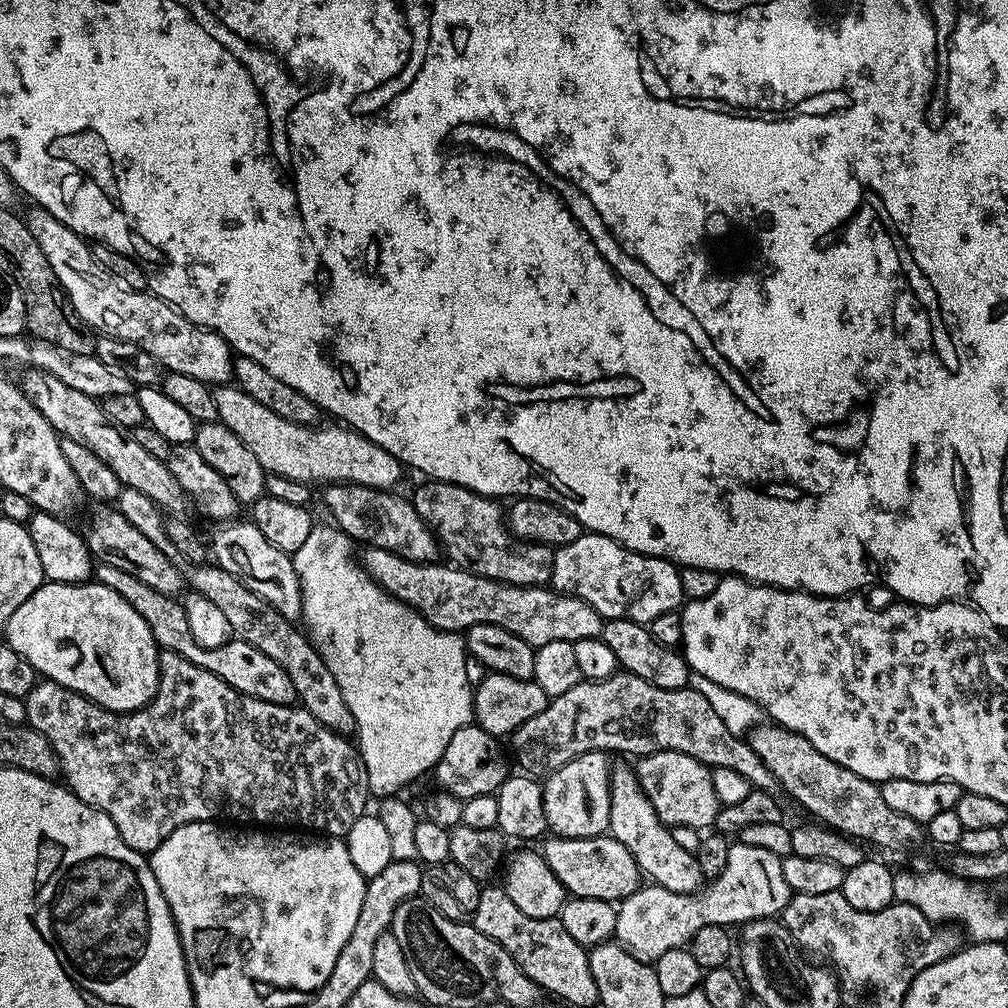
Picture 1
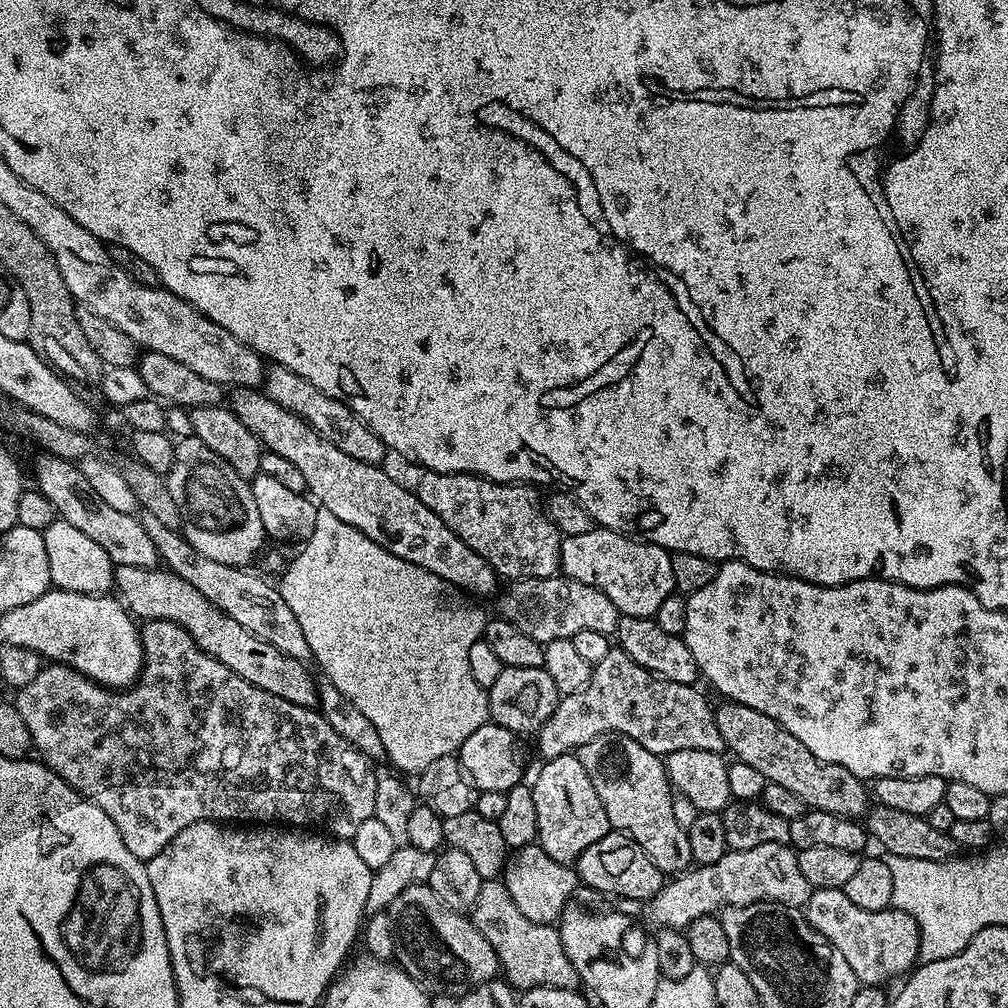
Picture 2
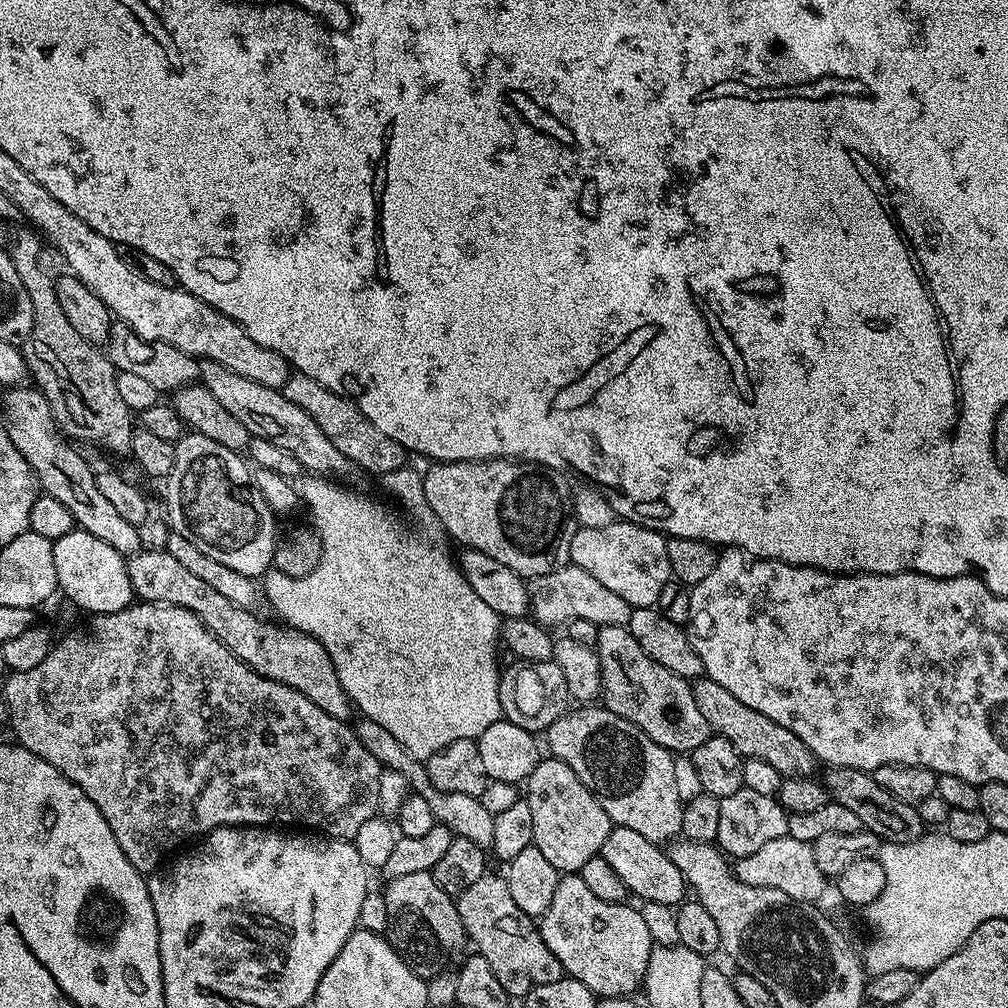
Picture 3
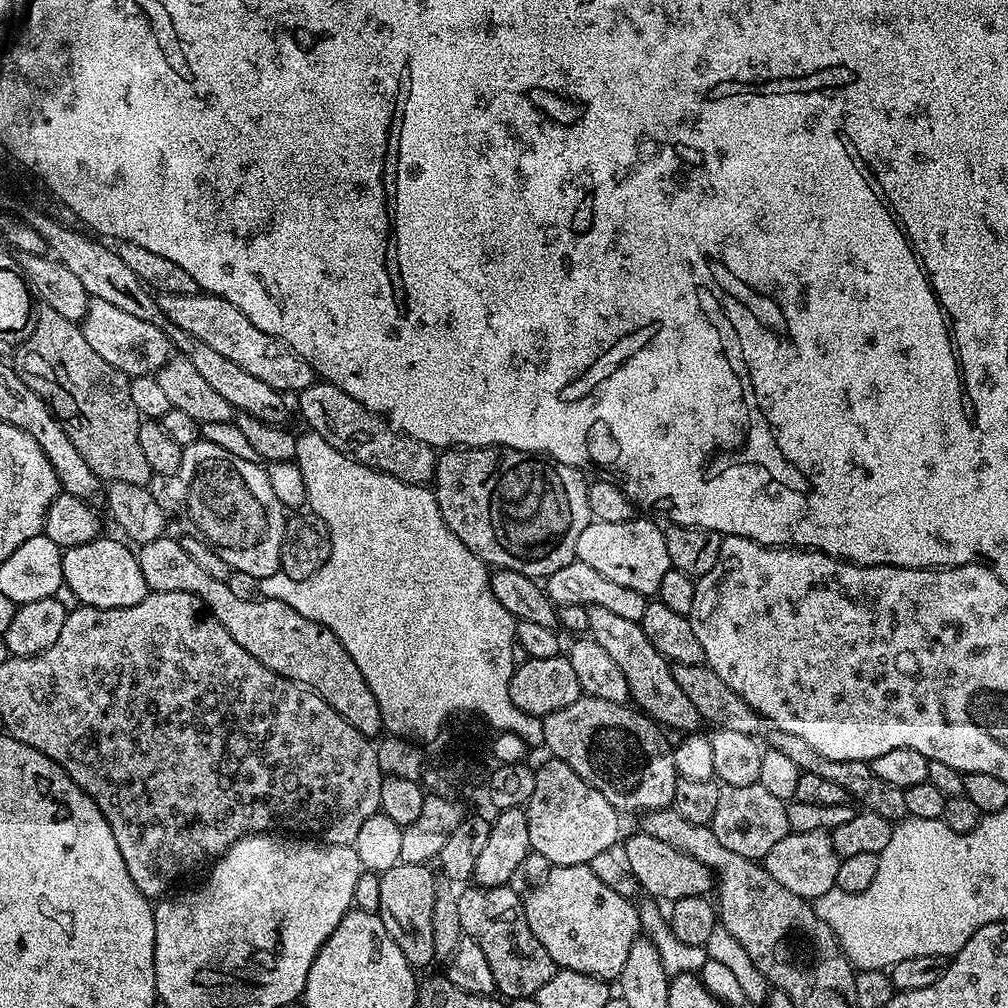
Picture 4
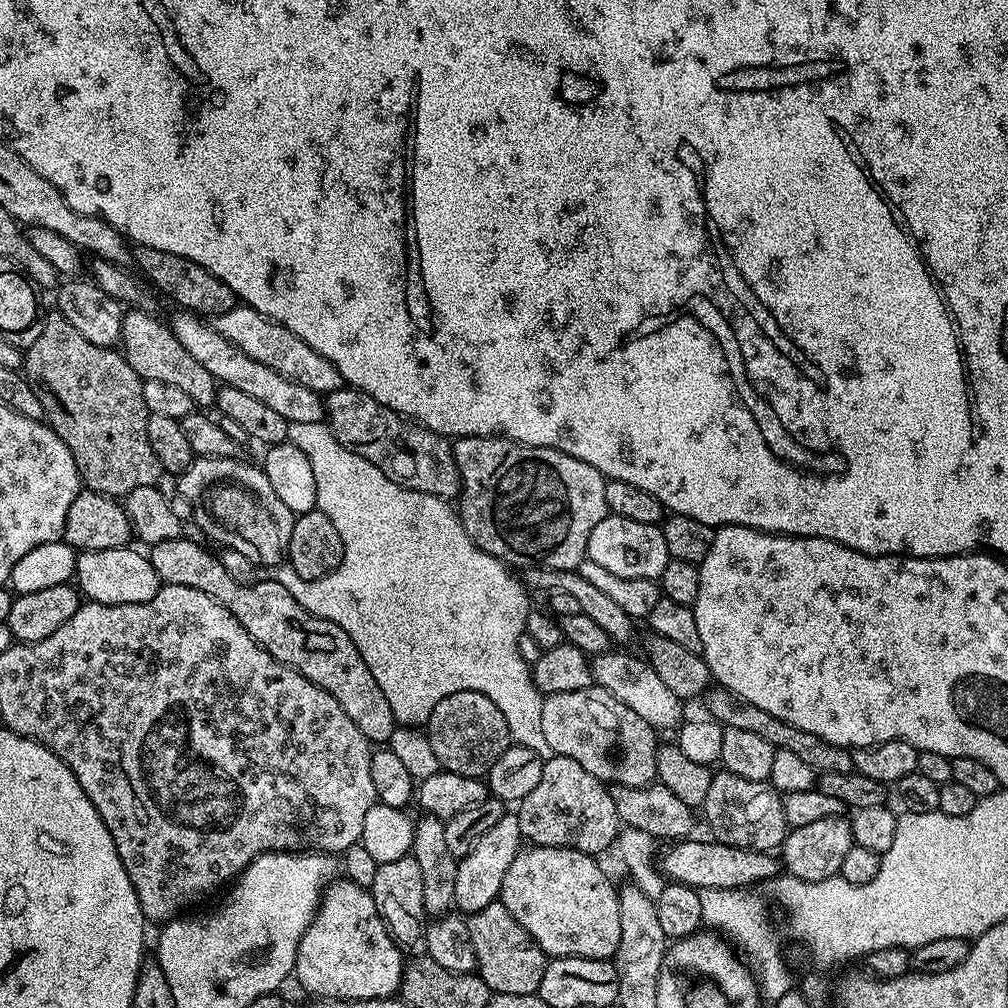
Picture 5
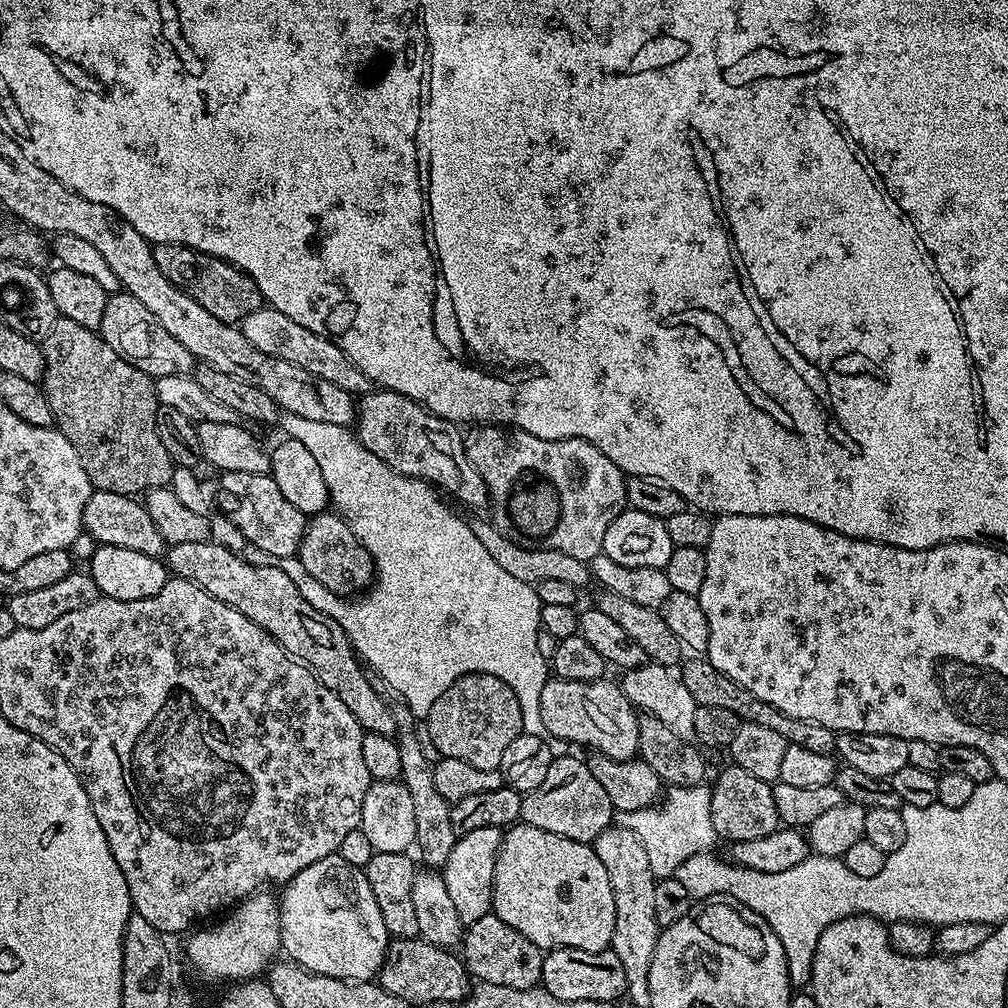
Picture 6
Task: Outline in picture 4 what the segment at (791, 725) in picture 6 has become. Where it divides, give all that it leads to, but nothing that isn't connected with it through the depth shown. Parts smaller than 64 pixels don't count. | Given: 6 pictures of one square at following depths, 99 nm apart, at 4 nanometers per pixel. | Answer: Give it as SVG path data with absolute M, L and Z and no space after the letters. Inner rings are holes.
M775 726L769 727L767 730L768 733L766 733L767 731L763 733L763 736L765 735L763 743L774 750L782 750L782 754L787 754L794 762L794 766L798 766L801 772L818 774L818 778L826 778L829 782L838 782L838 786L848 789L849 797L857 805L860 803L861 809L874 814L882 814L882 818L893 822L905 819L906 798L904 797L904 789L895 788L886 782L882 782L882 778L878 778L878 774L874 774L871 763L862 760L826 758L822 754L818 754L818 750L814 750L814 746L810 746L810 742L798 738L798 734L790 734Z

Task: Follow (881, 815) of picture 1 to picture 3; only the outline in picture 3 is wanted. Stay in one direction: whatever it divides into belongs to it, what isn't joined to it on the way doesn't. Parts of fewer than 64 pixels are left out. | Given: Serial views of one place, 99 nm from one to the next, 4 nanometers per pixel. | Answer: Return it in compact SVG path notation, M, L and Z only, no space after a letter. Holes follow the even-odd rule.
M701 678L692 684L694 702L706 718L708 725L712 727L713 733L722 738L726 738L736 750L740 752L744 760L758 758L761 762L767 762L778 770L781 778L786 776L809 776L813 775L818 761L813 756L812 751L786 726L778 726L778 722L770 722L766 714L758 714L758 710L750 710L750 706L745 706L730 694L730 690L718 686L718 682Z

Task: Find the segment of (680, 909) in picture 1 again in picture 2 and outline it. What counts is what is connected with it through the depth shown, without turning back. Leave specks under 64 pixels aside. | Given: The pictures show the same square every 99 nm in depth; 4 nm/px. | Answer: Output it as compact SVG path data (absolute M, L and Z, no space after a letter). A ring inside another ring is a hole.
M766 842L762 846L754 846L754 850L729 850L718 862L701 864L669 879L664 889L647 905L646 912L652 915L652 920L661 929L673 928L684 930L694 918L711 916L721 907L729 904L786 904L789 908L800 908L807 904L808 896L814 889L802 878L802 870L798 870L796 852L787 844Z

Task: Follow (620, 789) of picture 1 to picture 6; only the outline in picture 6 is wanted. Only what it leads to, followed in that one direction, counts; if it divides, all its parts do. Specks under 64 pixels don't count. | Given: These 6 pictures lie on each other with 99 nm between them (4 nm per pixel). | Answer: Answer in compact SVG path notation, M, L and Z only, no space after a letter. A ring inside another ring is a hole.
M549 678L542 686L542 726L546 726L548 736L565 740L569 745L581 744L584 748L592 748L593 753L609 756L615 760L631 760L640 751L638 746L638 726L640 716L626 698L623 687L619 683L611 684L605 678L594 682L570 682Z

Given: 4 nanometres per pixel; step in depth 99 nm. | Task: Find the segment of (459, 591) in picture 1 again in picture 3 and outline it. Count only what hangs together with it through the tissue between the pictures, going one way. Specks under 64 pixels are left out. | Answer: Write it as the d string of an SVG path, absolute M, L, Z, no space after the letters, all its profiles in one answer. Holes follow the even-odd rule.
M571 562L555 568L550 574L531 577L527 586L531 619L549 630L556 630L559 624L560 627L566 626L574 618L586 618L586 622L594 622L601 628L625 626L633 609L626 598L614 594L614 590L602 586L594 574L586 574L586 570Z

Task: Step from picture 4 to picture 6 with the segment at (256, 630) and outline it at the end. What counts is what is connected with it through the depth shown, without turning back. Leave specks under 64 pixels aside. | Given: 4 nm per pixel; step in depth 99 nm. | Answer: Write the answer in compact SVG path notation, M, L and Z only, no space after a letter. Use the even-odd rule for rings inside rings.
M209 538L202 542L182 542L171 545L166 552L166 567L173 577L194 582L214 598L226 602L226 606L246 614L246 618L250 618L250 622L262 626L262 630L266 630L266 634L273 636L283 646L284 651L292 655L292 659L305 664L316 675L317 680L322 682L322 686L326 686L326 690L338 694L338 698L342 698L342 702L346 702L346 710L350 710L350 714L354 714L354 718L365 732L395 737L396 723L394 722L393 705L384 704L383 698L376 693L375 686L368 681L369 673L362 667L356 651L352 648L352 643L348 641L348 636L342 630L342 626L338 626L338 622L326 618L326 614L314 610L314 606L310 606L310 602L306 602L306 598L302 598L298 586L294 586L294 578L290 578L290 574L286 574L286 570L277 568L272 562L251 564L250 561L243 560L244 558L241 553L232 552L226 546L218 545Z

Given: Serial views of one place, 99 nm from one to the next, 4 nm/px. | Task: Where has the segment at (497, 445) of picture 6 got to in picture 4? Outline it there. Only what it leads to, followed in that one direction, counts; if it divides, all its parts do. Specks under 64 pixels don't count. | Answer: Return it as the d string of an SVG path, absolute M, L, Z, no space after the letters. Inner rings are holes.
M445 448L436 457L434 491L438 510L454 534L474 555L493 569L505 568L533 578L547 578L576 559L578 537L592 523L589 481L579 468L517 448Z

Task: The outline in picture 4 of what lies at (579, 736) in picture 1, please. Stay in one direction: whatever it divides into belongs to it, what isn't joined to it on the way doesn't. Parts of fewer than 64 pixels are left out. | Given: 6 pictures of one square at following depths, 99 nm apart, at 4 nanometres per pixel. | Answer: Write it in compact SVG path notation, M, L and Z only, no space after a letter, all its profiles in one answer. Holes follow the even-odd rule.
M589 604L587 609L591 639L596 640L598 646L602 646L602 650L606 650L606 654L618 662L618 670L626 674L631 703L665 729L673 728L676 734L695 733L699 729L696 727L701 727L702 724L698 710L694 710L690 698L686 698L686 694L682 694L678 687L678 682L674 682L669 661L658 654L654 646L650 646L650 638L646 638L639 620L622 618L597 604Z

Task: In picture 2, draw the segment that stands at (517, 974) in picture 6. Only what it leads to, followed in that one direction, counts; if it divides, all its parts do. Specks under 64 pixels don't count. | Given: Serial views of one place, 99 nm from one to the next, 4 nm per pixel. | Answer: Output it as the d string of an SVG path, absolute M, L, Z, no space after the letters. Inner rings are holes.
M503 879L485 880L481 883L478 898L474 898L470 919L482 934L482 938L486 938L490 946L494 946L503 979L507 980L513 989L542 986L576 988L580 984L570 958L566 958L559 927L539 924L526 918L514 904Z

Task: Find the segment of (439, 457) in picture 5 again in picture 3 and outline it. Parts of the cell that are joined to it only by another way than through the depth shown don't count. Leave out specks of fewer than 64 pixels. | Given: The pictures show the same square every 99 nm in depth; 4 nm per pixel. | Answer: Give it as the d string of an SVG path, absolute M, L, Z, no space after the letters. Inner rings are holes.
M297 371L289 375L282 391L286 398L290 398L290 402L294 402L294 406L306 410L306 414L318 422L322 434L326 434L326 438L330 438L330 442L334 442L334 446L338 446L338 450L342 450L344 457L351 460L357 469L377 472L377 477L383 478L388 473L405 467L406 449L394 442L394 438L386 438L386 434L382 434L382 430L378 430L378 426L374 426L374 422L370 422L370 418L366 418L347 396L334 394L326 390L322 382L314 382L314 378Z

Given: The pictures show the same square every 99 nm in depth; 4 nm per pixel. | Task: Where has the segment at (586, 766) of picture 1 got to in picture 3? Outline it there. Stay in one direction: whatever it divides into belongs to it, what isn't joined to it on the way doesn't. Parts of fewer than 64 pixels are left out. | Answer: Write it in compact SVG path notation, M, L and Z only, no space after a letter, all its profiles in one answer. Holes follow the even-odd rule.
M541 759L526 781L526 799L534 818L532 844L560 874L576 874L594 858L614 827L596 795L570 770L566 762Z

